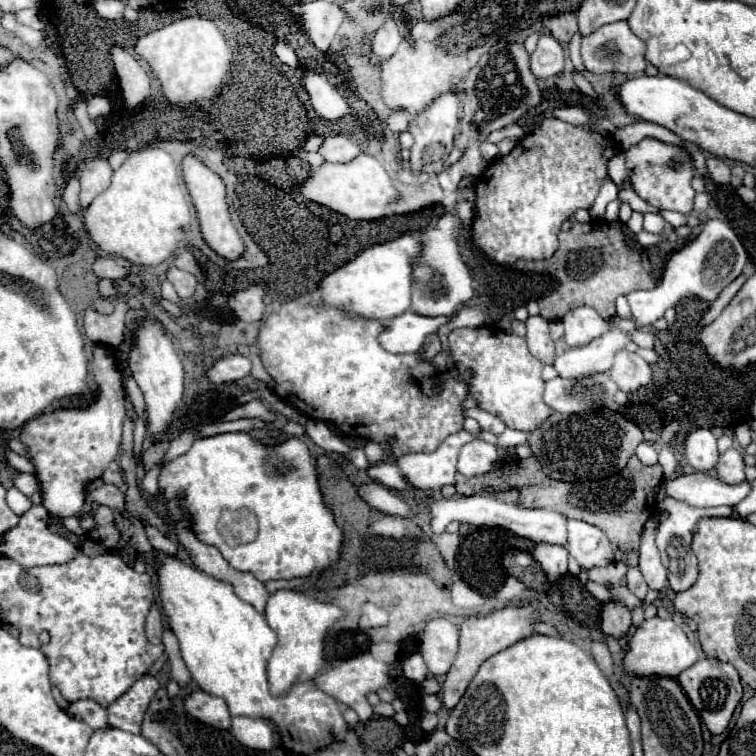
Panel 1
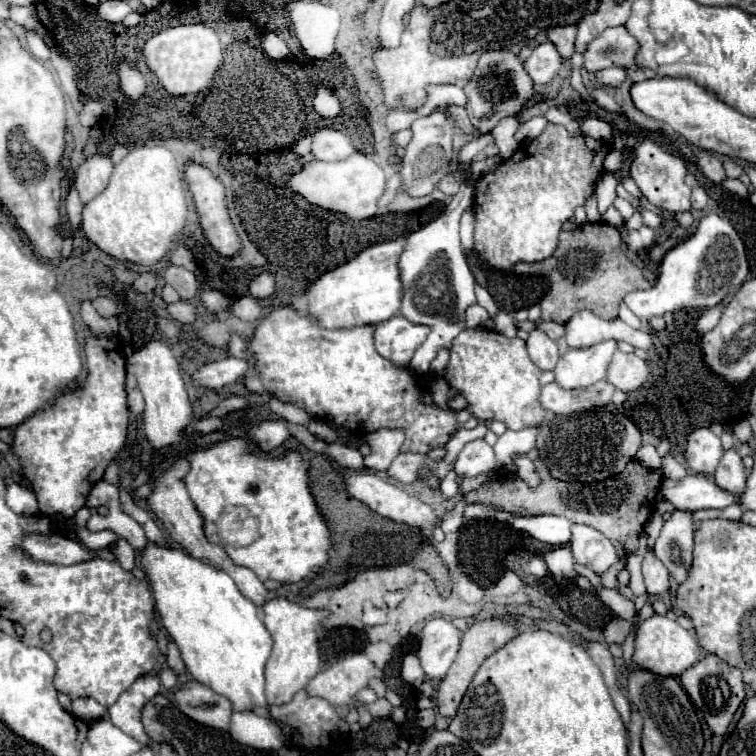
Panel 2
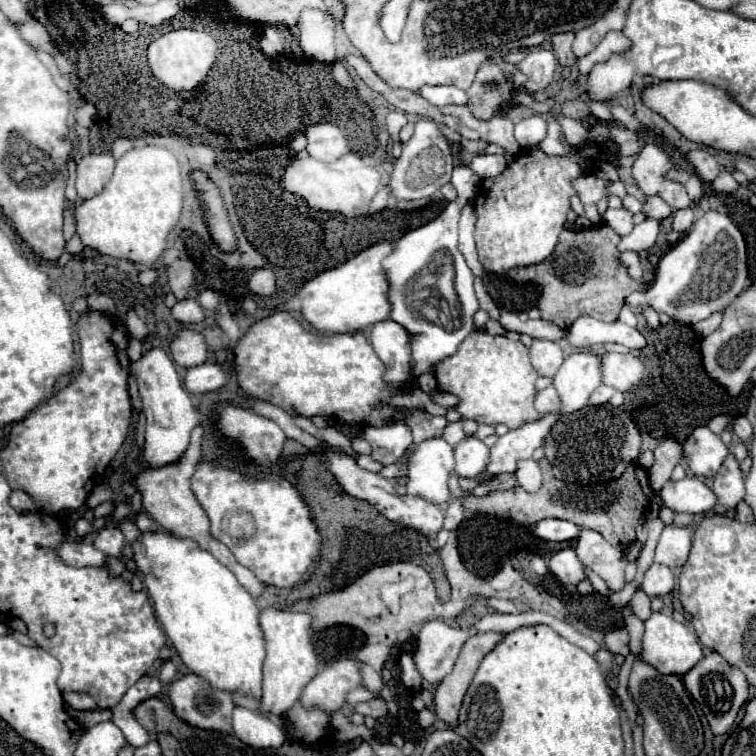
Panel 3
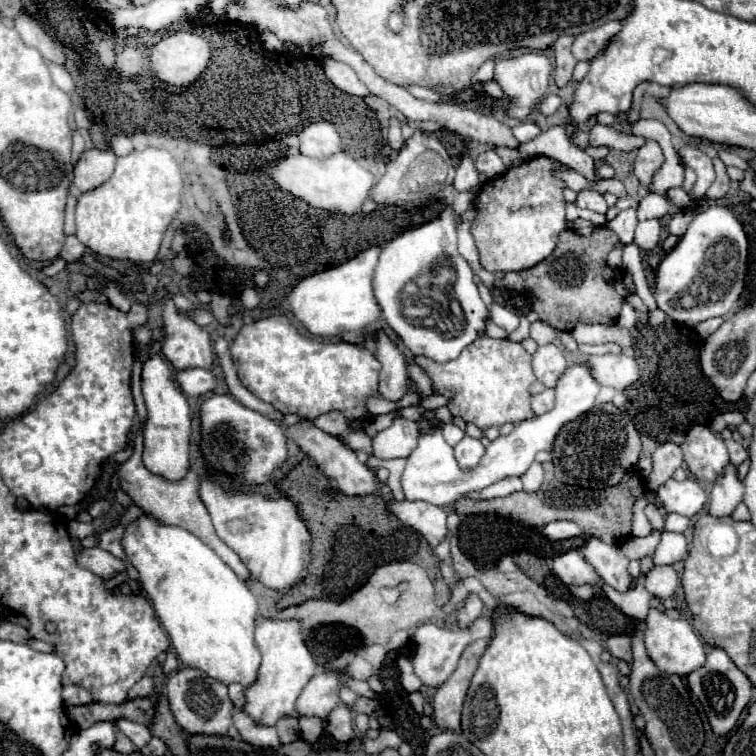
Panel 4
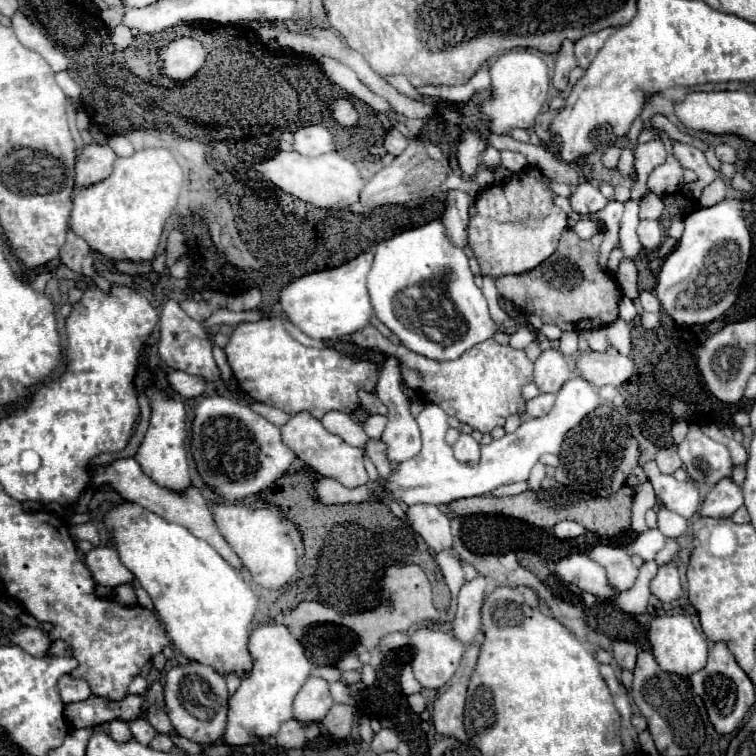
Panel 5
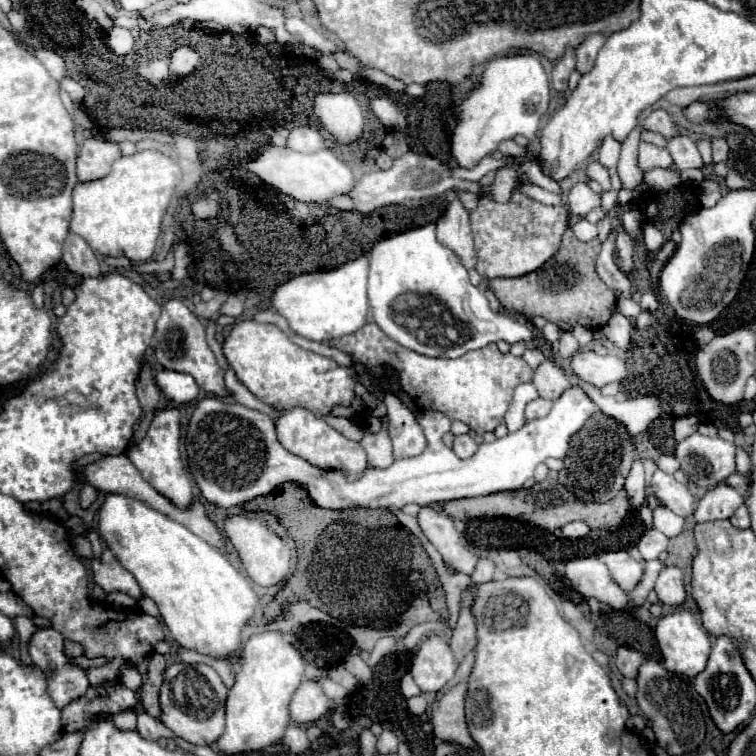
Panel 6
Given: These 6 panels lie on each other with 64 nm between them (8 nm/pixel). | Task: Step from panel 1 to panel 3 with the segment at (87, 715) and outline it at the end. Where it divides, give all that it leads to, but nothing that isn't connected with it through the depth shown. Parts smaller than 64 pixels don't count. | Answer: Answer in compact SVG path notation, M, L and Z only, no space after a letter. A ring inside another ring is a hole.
M66 692L64 700L74 708L74 710L96 710L98 704L88 696L88 694L76 694L76 692Z

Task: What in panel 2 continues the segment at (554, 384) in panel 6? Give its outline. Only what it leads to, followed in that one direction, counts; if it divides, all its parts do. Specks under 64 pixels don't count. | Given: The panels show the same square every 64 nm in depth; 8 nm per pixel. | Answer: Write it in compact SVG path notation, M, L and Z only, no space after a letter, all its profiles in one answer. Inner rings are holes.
M540 328L530 330L530 336L528 336L526 344L528 344L530 358L538 368L552 370L556 366L556 360L560 358L560 352L558 352L556 342L550 340L544 330L540 330Z

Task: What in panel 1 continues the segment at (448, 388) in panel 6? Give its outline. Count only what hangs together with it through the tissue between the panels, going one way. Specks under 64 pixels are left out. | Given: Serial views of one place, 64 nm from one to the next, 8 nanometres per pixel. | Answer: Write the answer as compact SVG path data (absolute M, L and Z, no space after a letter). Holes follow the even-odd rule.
M496 326L458 328L448 336L452 364L456 364L460 376L470 384L470 394L478 400L478 406L514 430L536 430L550 414L552 408L544 404L544 380L542 362L534 358L526 346L526 338L506 334Z

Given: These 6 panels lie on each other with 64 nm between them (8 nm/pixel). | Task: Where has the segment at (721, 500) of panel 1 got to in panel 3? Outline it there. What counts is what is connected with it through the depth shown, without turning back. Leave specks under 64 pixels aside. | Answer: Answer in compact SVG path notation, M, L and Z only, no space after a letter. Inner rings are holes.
M686 476L680 482L668 480L660 490L662 502L674 512L706 512L716 506L716 494L698 476Z

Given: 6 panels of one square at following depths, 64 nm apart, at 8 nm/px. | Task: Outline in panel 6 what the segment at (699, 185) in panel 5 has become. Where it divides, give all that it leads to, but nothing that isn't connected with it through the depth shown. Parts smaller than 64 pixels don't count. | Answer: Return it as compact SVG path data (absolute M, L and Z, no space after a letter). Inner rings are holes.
M676 136L676 138L670 138L668 140L668 152L674 160L674 164L680 168L680 170L686 170L686 168L704 168L704 162L702 162L702 156L694 144L692 138L688 136Z

